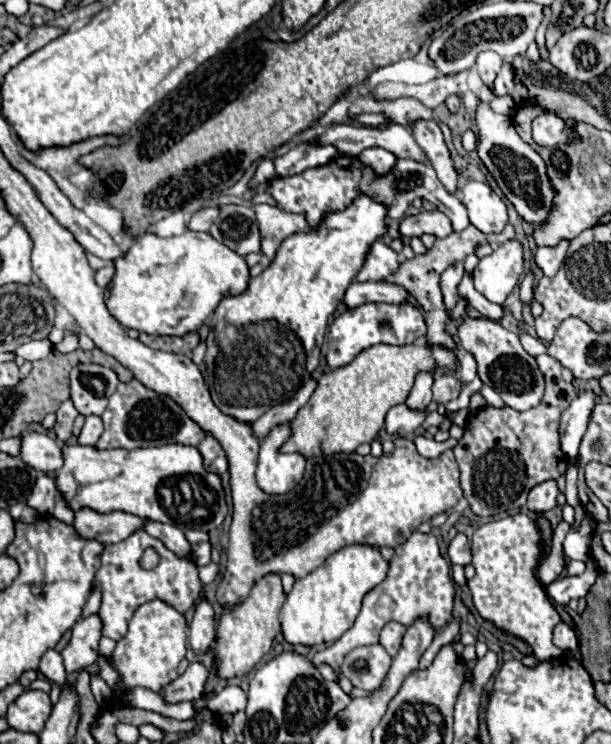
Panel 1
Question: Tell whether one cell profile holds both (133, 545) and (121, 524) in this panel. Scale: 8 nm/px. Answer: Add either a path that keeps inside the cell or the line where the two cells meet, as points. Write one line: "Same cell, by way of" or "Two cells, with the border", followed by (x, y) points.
Two cells, with the border (105, 545), (121, 542), (122, 540), (128, 538), (128, 536), (131, 536), (134, 532), (143, 529)

